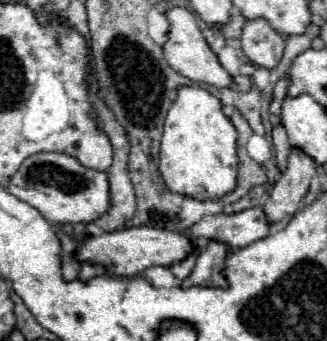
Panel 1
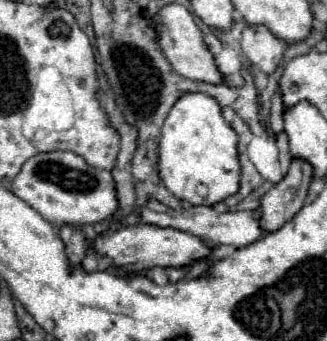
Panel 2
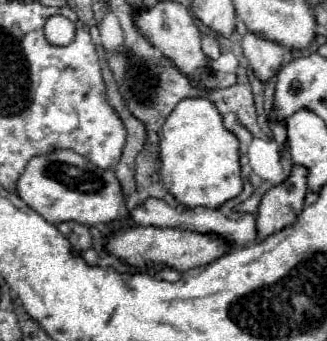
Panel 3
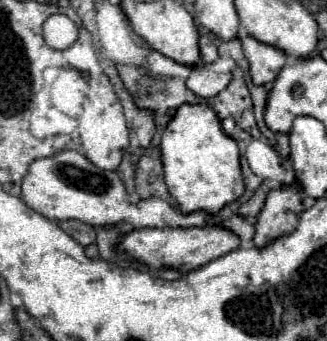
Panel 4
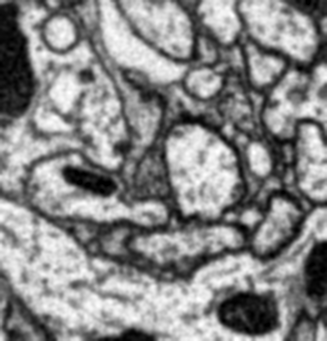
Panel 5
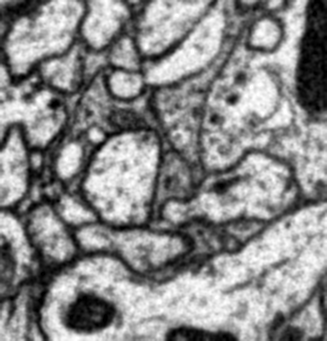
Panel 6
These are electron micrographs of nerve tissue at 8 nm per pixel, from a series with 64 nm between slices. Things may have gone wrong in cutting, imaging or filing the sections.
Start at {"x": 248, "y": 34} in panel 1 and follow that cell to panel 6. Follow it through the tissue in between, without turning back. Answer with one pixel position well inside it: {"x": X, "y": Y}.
{"x": 63, "y": 73}

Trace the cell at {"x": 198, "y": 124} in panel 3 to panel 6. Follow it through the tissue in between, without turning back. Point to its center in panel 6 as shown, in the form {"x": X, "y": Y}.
{"x": 119, "y": 181}

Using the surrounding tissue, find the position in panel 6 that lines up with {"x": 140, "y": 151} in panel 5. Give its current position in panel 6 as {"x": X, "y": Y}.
{"x": 186, "y": 151}

